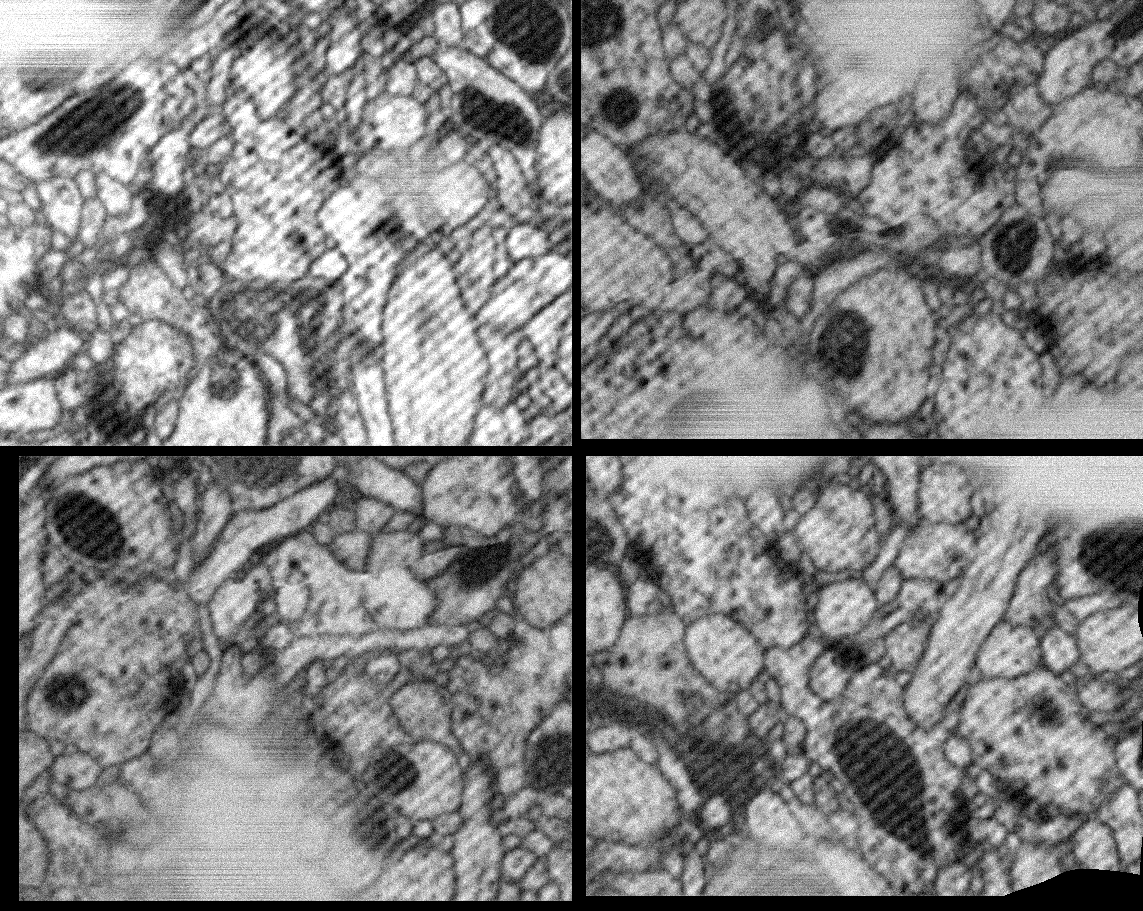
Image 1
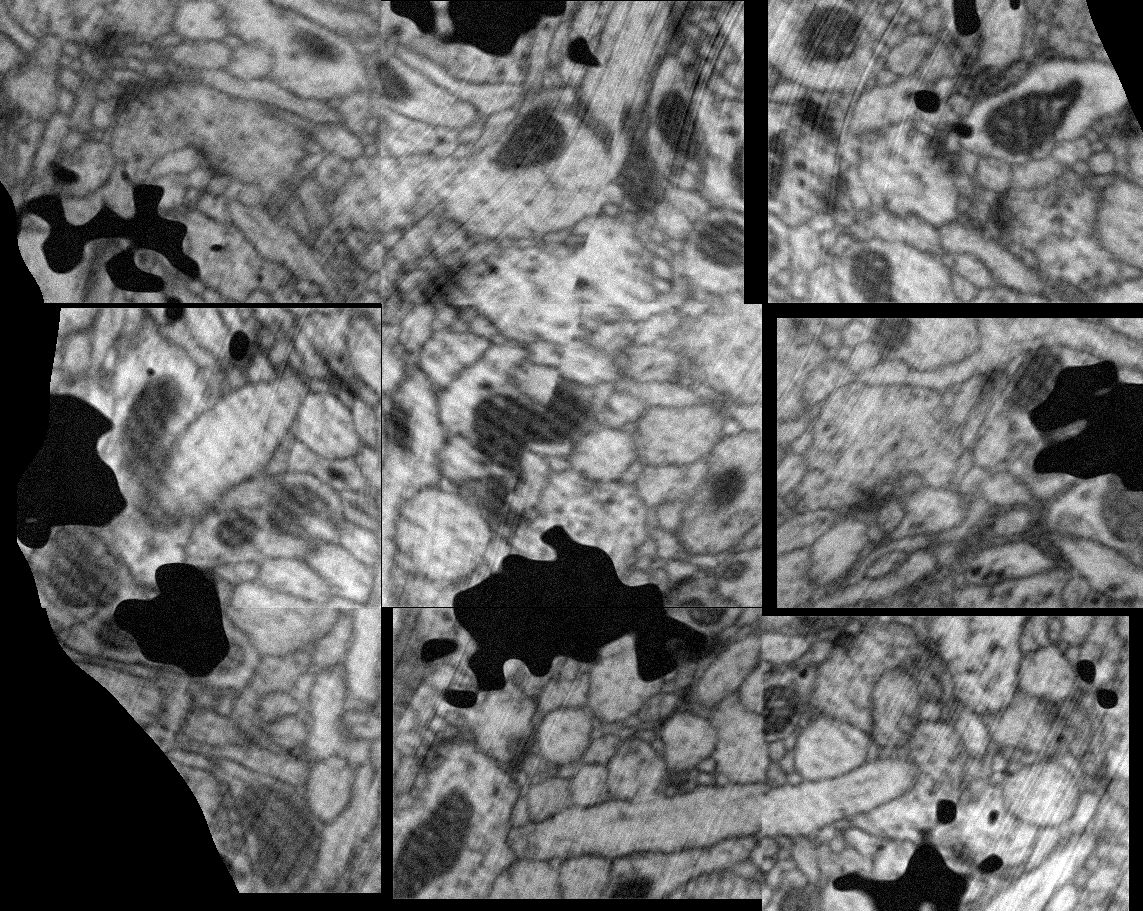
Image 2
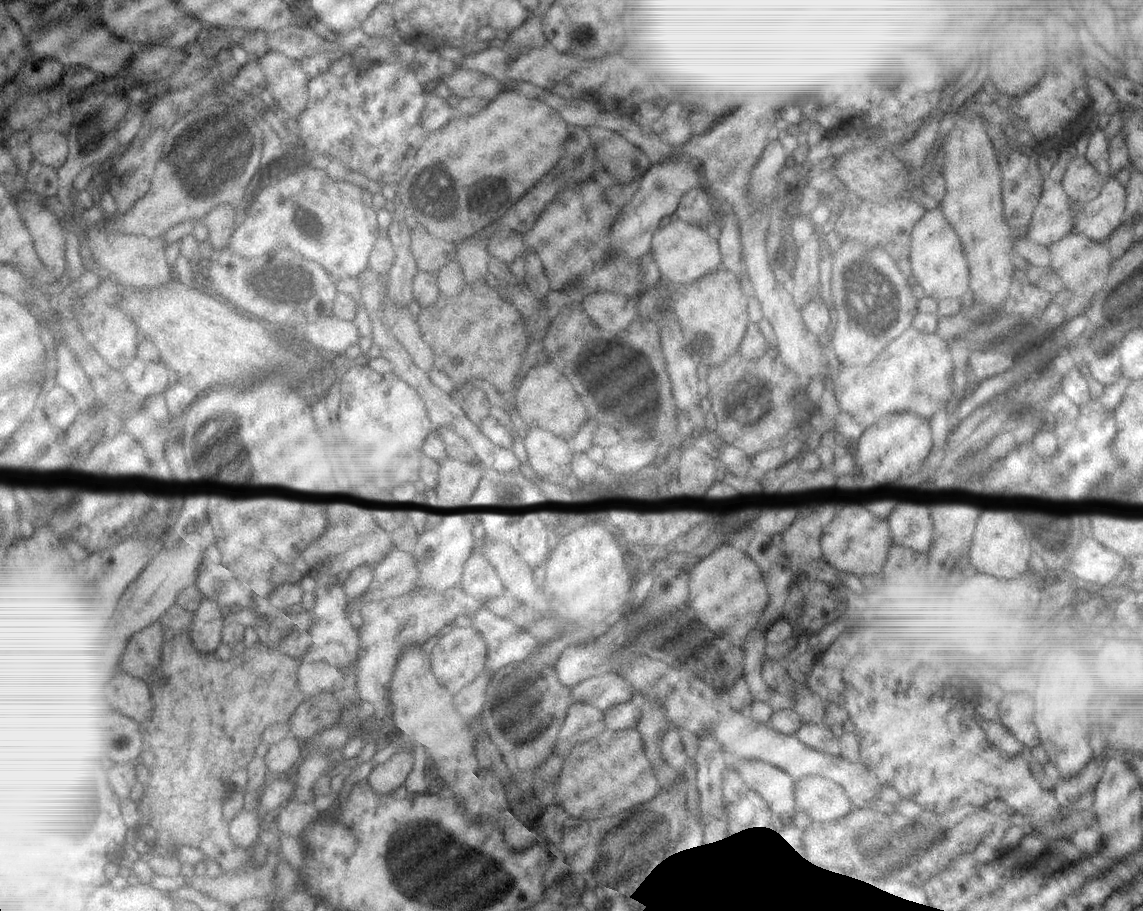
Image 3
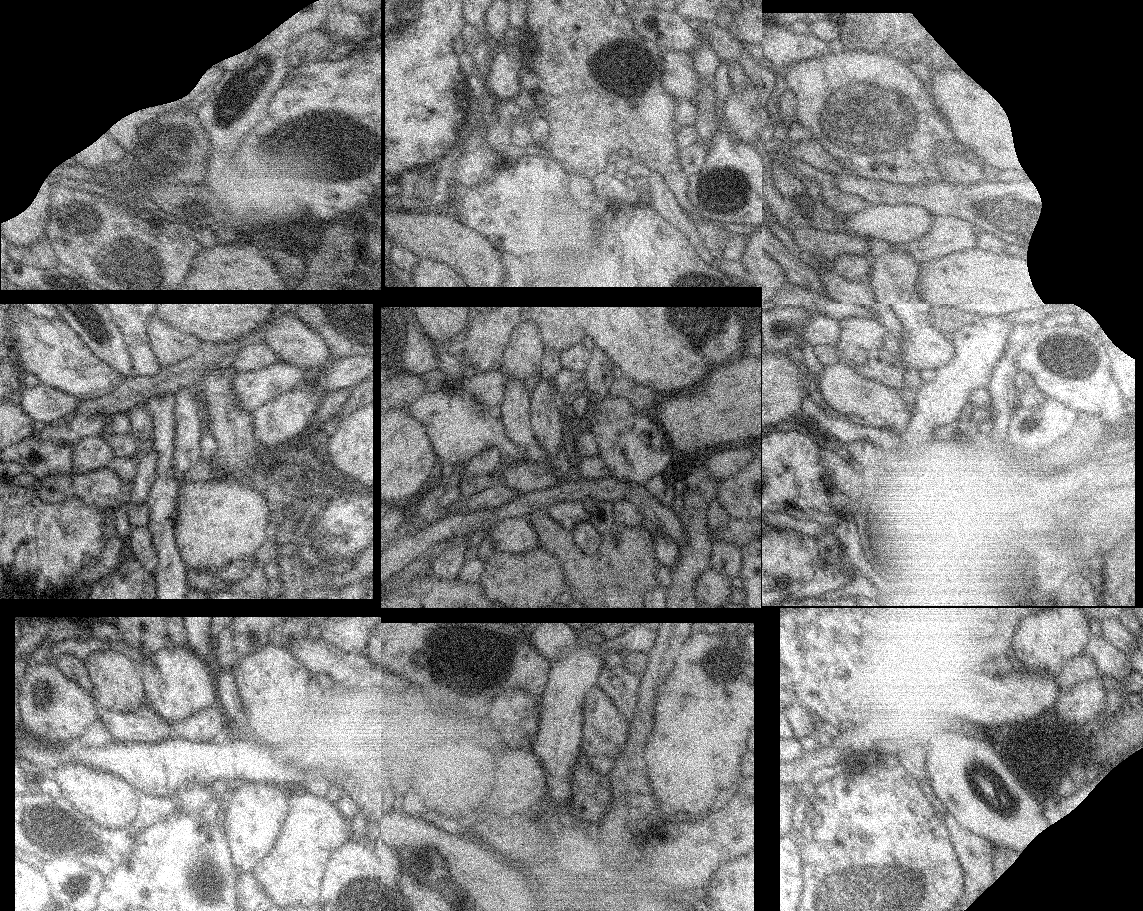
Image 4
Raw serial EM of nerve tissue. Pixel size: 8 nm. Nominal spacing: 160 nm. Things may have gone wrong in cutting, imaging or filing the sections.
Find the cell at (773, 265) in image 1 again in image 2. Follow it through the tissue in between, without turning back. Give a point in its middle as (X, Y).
(591, 14)

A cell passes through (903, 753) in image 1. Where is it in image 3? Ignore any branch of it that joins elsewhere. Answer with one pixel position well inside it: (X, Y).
(916, 722)

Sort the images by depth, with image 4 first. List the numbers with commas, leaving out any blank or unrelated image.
4, 3, 2, 1

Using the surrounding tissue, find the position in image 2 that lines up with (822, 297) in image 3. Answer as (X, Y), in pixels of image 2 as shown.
(781, 662)

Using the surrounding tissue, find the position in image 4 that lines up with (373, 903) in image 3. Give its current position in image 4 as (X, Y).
(333, 80)

